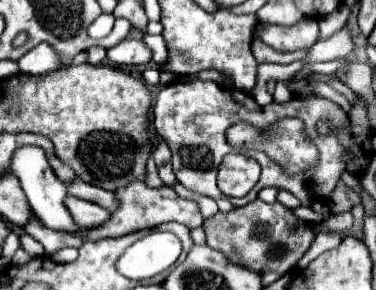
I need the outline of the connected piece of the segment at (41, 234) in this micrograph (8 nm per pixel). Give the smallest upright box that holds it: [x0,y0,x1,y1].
[25,217,83,255]

